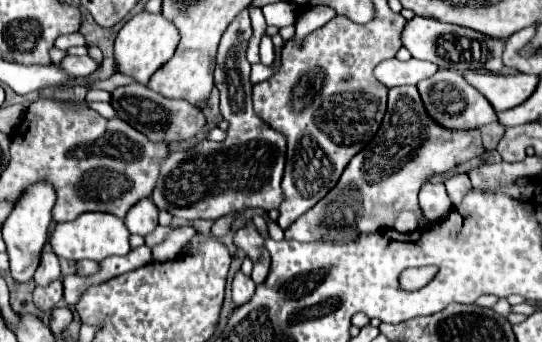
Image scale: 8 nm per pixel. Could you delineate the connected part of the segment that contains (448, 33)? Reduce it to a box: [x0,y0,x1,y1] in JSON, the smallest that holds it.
[401,16,503,74]

